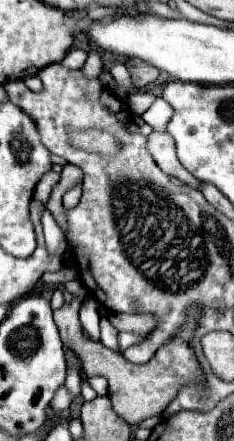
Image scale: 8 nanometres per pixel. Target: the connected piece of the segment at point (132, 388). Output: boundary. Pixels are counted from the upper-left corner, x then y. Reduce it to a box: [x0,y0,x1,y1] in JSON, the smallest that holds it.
[54,300,202,424]

